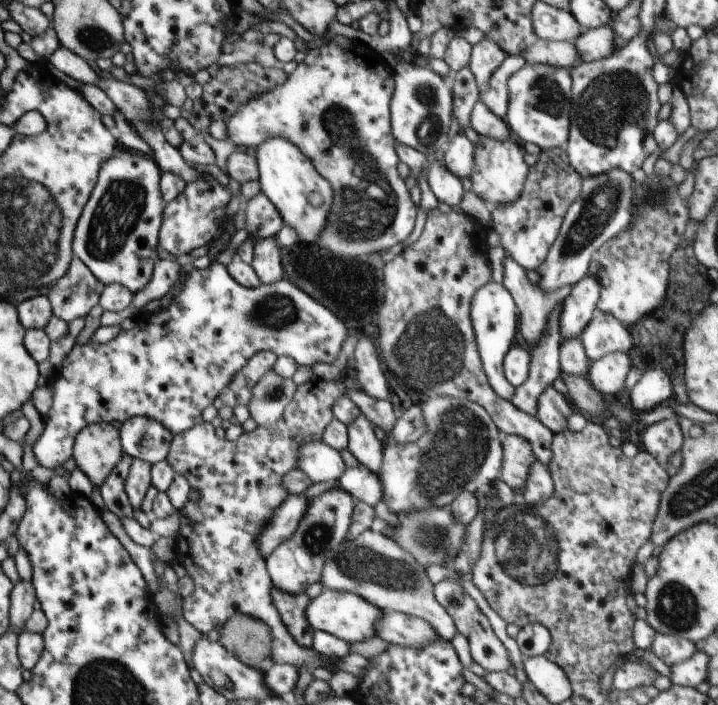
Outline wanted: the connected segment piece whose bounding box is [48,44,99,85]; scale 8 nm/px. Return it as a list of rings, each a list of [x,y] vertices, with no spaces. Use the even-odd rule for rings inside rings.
[[[62,44],[56,48],[48,60],[55,66],[54,68],[63,72],[66,80],[74,78],[84,85],[98,84],[99,76],[90,65],[81,56]]]

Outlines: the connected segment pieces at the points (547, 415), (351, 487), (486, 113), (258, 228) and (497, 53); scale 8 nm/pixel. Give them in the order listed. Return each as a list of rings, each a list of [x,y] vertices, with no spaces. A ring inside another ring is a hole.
[[[553,386],[539,396],[537,402],[537,419],[554,434],[569,429],[569,416],[575,411],[570,400],[560,394]]]
[[[364,465],[347,468],[339,478],[338,484],[352,497],[369,504],[371,507],[383,500],[383,488],[378,476],[370,472]]]
[[[478,101],[472,109],[471,127],[478,135],[497,141],[510,140],[511,128],[505,119],[495,115],[482,101]]]
[[[262,192],[247,202],[245,213],[245,228],[249,232],[249,237],[254,236],[256,239],[276,237],[284,226],[278,209]]]
[[[484,38],[472,47],[469,67],[476,77],[480,93],[490,88],[493,72],[496,72],[506,57],[507,54],[490,39]]]

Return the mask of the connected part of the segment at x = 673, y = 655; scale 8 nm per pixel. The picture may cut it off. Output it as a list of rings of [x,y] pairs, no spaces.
[[[655,633],[652,652],[668,666],[686,662],[696,651],[695,644],[689,640],[679,640],[675,636]]]

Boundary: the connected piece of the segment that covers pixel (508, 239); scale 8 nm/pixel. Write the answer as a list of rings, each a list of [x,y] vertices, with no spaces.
[[[556,147],[542,151],[535,166],[529,168],[520,198],[514,203],[491,208],[491,228],[510,255],[525,270],[537,270],[546,260],[550,247],[558,236],[568,207],[578,198],[583,178],[569,163],[564,148]]]

